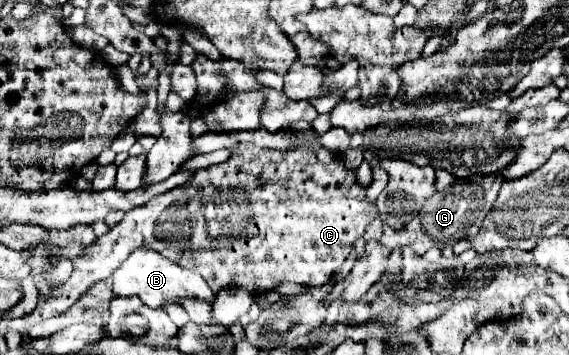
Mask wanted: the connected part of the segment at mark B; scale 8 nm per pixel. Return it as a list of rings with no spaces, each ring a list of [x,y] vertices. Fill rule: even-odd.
[[[140,247],[132,251],[128,255],[128,267],[118,267],[110,279],[112,279],[114,295],[118,297],[138,295],[152,309],[164,309],[166,305],[180,303],[180,299],[184,297],[192,297],[192,299],[208,301],[208,303],[214,303],[214,297],[216,297],[206,285],[206,281],[202,279],[202,275],[176,265],[174,261],[166,259],[162,253],[148,247]]]

